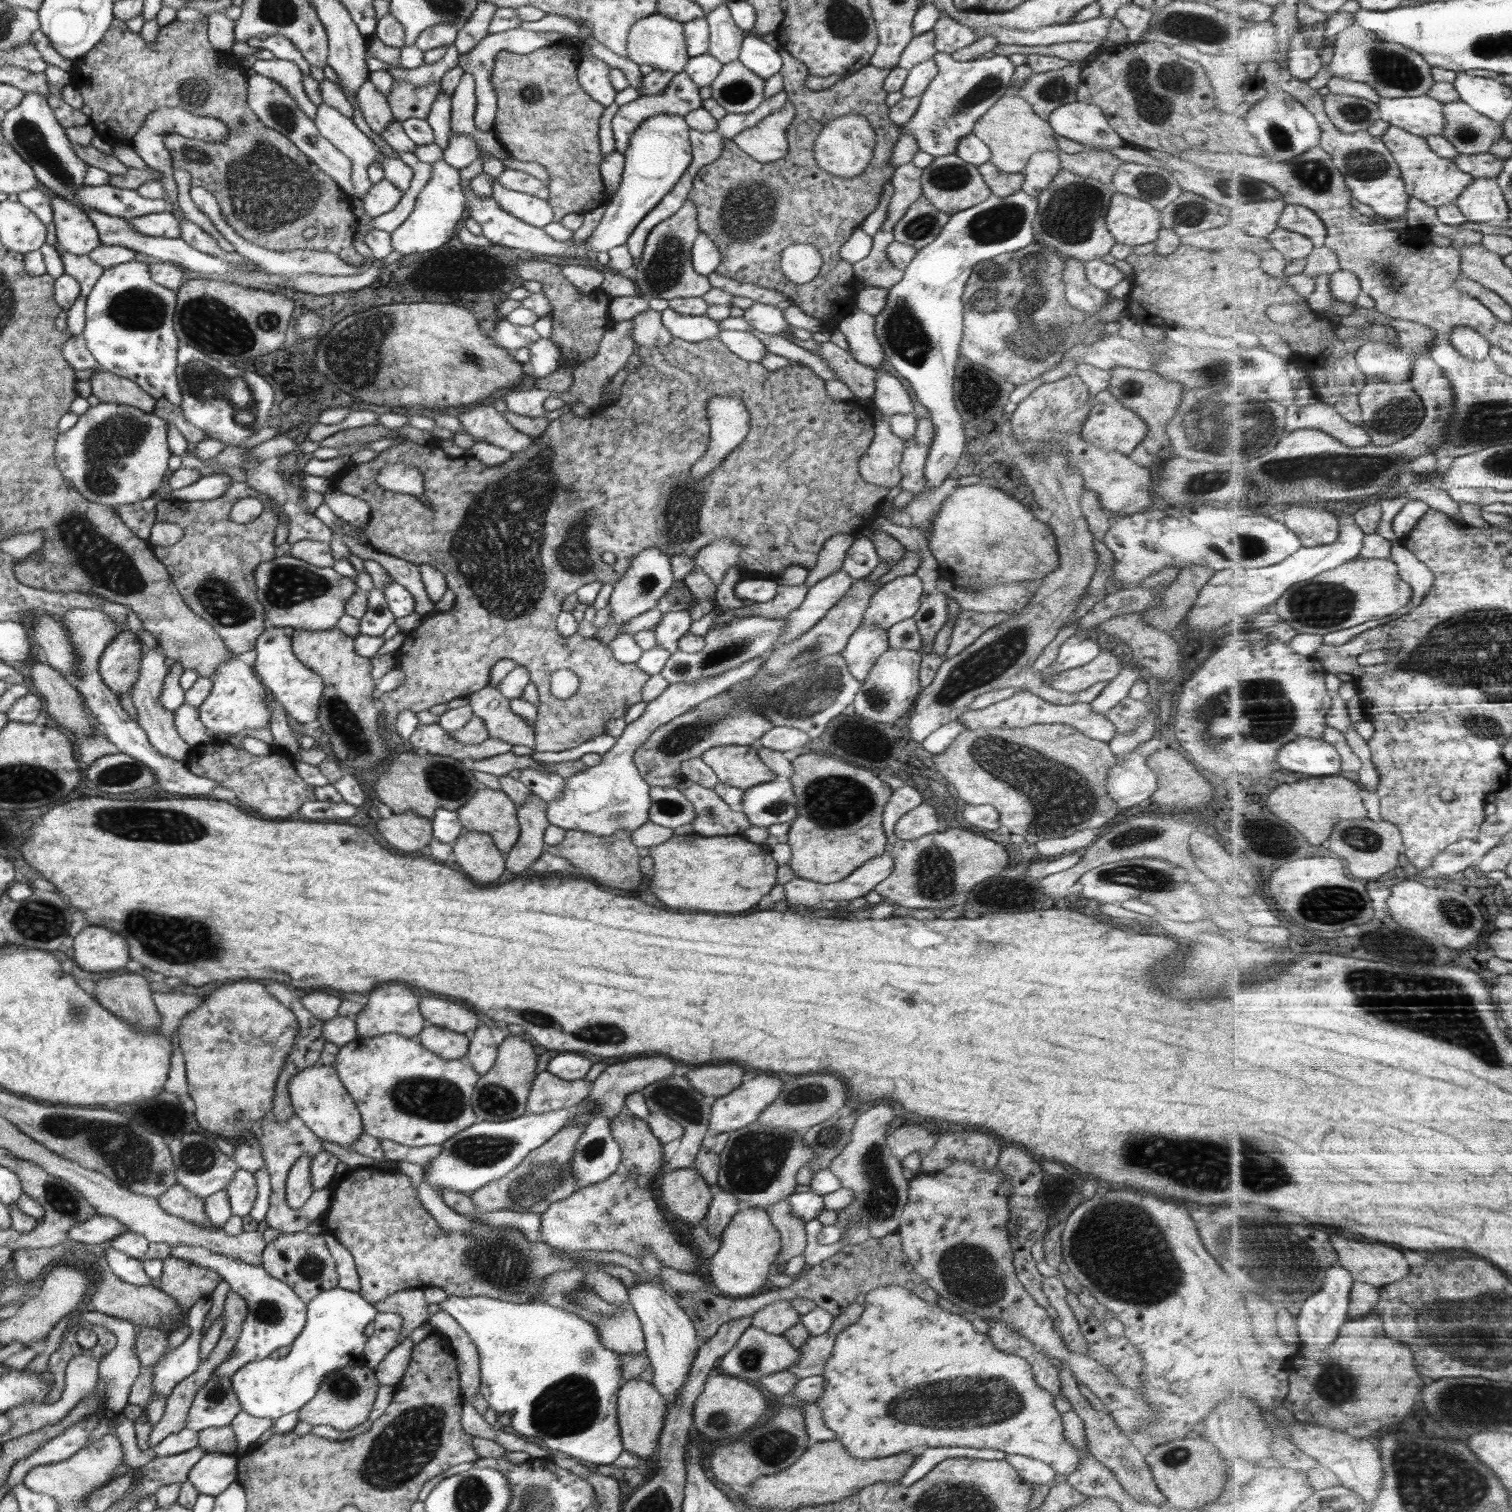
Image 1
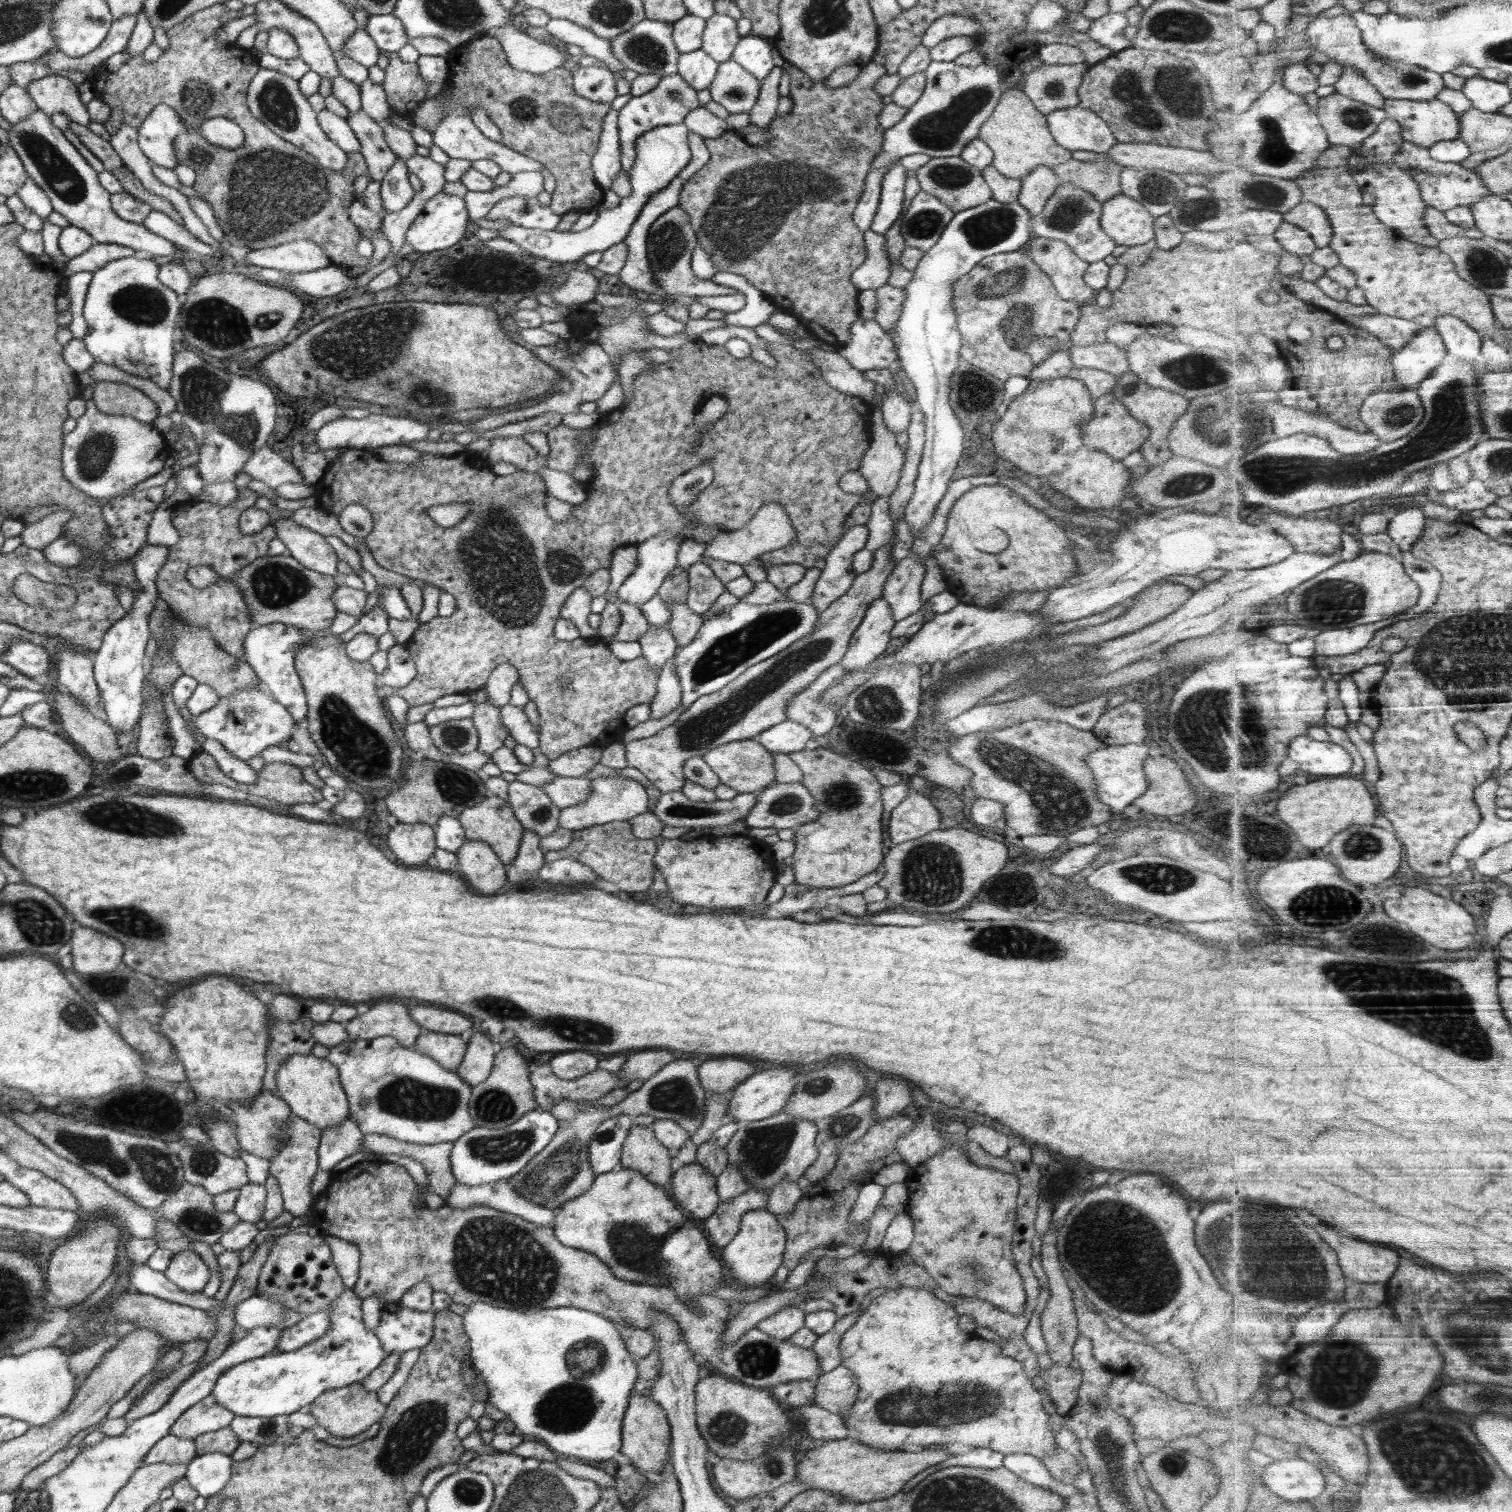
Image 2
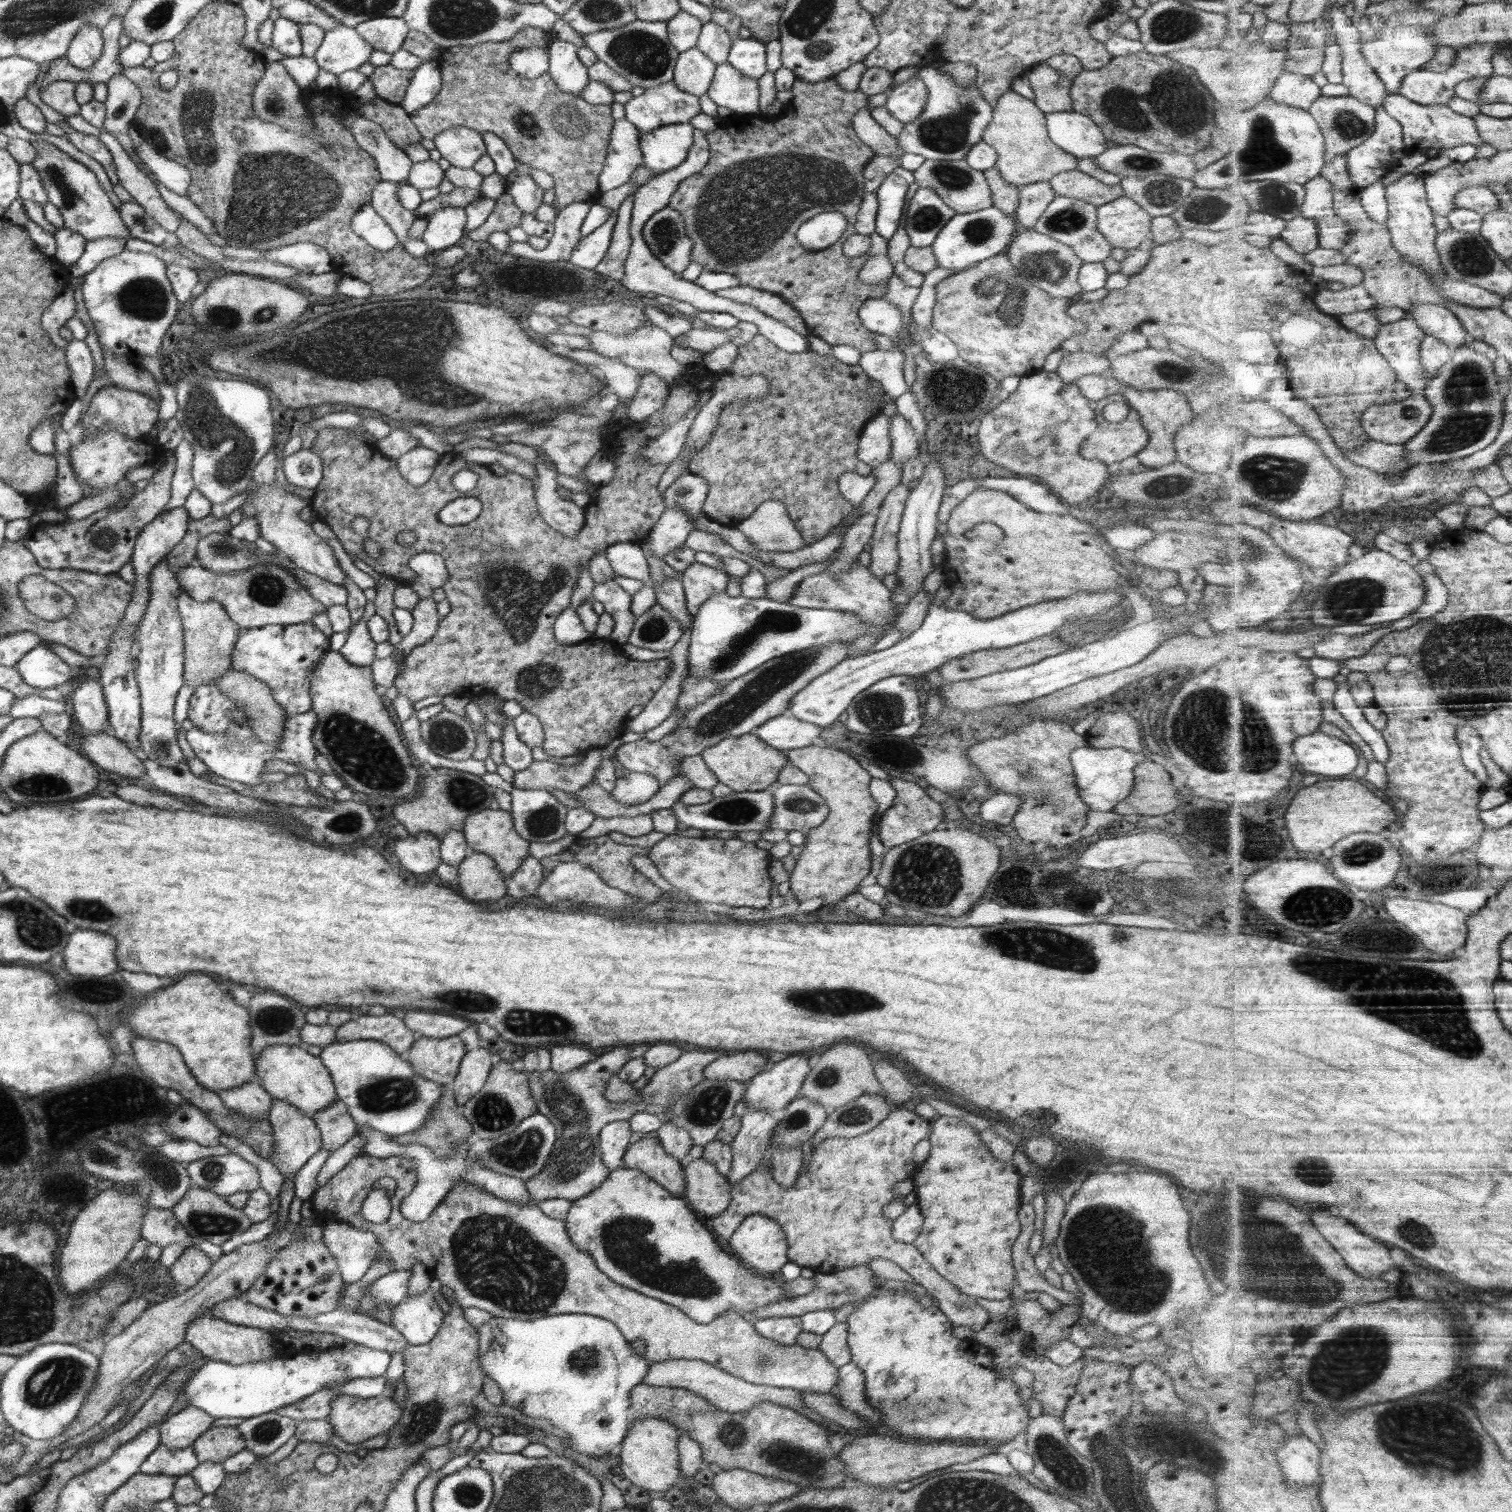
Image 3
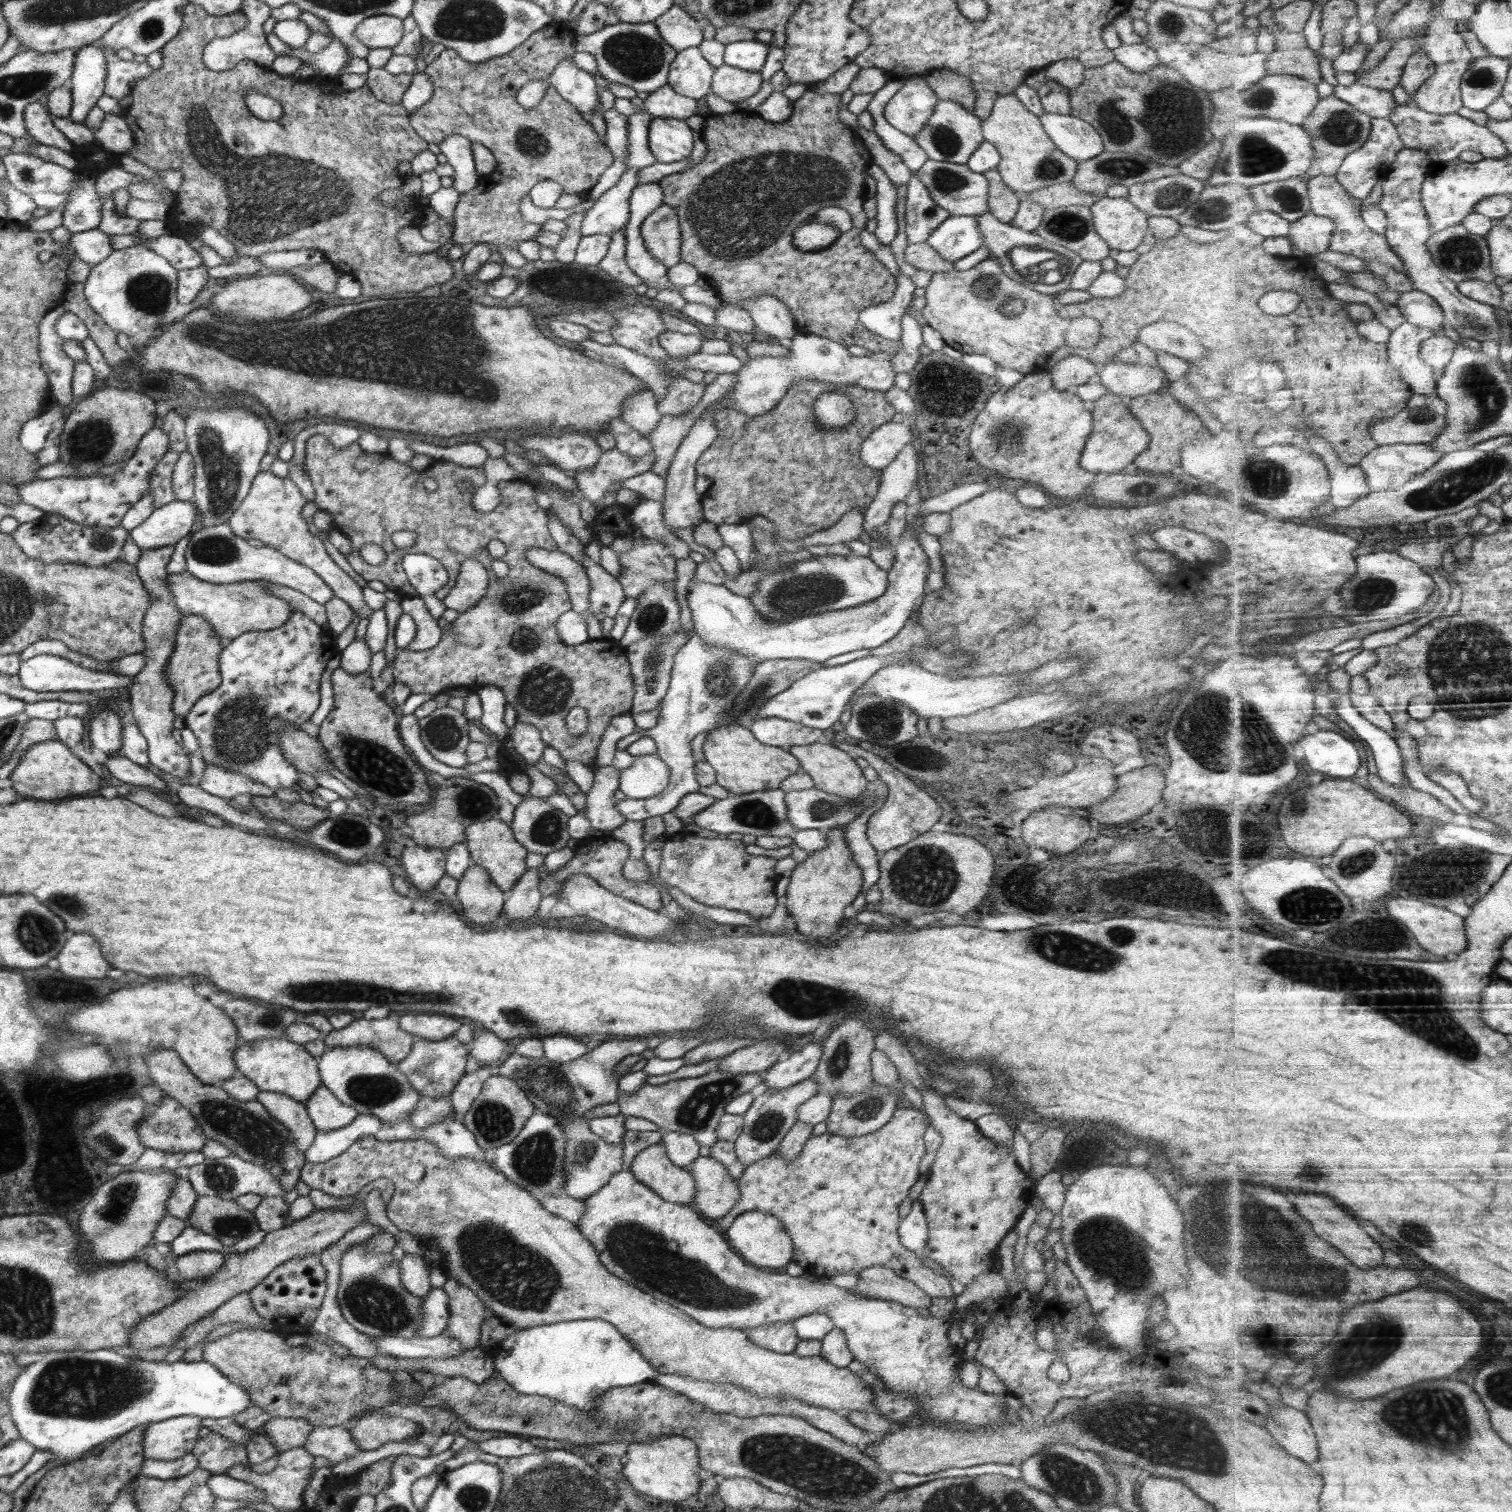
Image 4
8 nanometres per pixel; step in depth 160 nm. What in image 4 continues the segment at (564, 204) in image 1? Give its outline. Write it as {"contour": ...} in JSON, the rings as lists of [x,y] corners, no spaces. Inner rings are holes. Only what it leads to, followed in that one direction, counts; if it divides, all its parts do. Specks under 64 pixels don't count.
{"contour":[[[568,20],[552,22],[532,33],[522,45],[504,57],[492,58],[484,63],[470,63],[460,59],[456,51],[446,49],[432,64],[425,65],[423,72],[432,79],[434,88],[430,100],[409,114],[410,124],[416,134],[427,143],[436,144],[453,134],[465,136],[472,142],[487,146],[497,162],[496,168],[488,176],[480,178],[476,189],[460,193],[455,206],[455,226],[451,238],[456,245],[484,243],[496,249],[507,244],[518,249],[520,242],[536,237],[542,227],[541,224],[525,221],[520,210],[521,200],[534,185],[548,178],[561,184],[565,194],[584,194],[593,188],[599,176],[613,163],[613,154],[605,144],[604,136],[600,138],[588,119],[564,100],[552,85],[549,85],[544,98],[534,108],[524,108],[516,102],[516,93],[524,84],[531,80],[548,79],[560,61],[573,57],[576,52],[573,48],[575,37]]]}

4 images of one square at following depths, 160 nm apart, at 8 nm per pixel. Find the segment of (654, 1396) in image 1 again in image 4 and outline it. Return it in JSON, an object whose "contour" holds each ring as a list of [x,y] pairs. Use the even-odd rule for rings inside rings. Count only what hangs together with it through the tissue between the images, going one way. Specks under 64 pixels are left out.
{"contour":[[[661,1434],[650,1442],[632,1442],[627,1448],[625,1463],[622,1474],[632,1488],[641,1494],[658,1500],[680,1502],[700,1491],[698,1449],[688,1437]]]}

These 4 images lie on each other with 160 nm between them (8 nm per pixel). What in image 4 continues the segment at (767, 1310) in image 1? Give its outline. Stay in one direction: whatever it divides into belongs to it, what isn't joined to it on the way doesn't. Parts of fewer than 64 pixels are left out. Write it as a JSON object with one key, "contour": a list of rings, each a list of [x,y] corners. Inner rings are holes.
{"contour":[[[771,1322],[765,1326],[747,1329],[748,1338],[764,1349],[776,1353],[794,1353],[800,1340],[791,1322]]]}

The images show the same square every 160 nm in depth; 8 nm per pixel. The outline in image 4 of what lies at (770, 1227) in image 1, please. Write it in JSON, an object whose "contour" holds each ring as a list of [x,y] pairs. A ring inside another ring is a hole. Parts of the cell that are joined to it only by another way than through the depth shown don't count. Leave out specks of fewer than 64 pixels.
{"contour":[[[748,1211],[739,1214],[727,1228],[728,1242],[745,1261],[755,1267],[770,1270],[792,1262],[793,1242],[784,1225],[770,1213]]]}

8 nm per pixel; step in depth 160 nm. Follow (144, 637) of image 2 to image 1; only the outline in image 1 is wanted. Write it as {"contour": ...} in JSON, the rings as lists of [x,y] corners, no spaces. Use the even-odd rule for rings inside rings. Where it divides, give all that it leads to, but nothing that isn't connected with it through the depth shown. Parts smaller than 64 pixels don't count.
{"contour":[[[125,623],[100,657],[100,677],[116,693],[129,692],[138,680],[141,651],[144,644]]]}

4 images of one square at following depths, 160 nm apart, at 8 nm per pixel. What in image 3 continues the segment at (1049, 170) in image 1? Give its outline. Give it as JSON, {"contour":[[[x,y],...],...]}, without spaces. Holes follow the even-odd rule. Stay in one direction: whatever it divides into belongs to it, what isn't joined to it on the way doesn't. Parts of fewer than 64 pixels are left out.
{"contour":[[[1048,180],[1020,186],[1019,205],[1015,212],[1017,224],[1022,229],[1032,229],[1054,197],[1056,193]]]}

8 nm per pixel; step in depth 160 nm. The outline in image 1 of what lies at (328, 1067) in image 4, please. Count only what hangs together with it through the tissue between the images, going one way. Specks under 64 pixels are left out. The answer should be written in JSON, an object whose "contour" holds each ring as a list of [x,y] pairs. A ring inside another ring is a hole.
{"contour":[[[398,1033],[358,1037],[340,1047],[332,1066],[356,1103],[363,1132],[374,1138],[388,1138],[408,1147],[438,1146],[478,1121],[471,1096],[481,1075],[465,1057],[446,1060],[424,1048],[415,1038],[406,1038]]]}

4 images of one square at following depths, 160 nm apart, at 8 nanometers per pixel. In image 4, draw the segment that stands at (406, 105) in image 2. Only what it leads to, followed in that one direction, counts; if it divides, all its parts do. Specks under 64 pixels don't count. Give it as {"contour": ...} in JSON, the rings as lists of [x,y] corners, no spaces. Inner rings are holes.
{"contour":[[[370,67],[366,76],[367,85],[372,94],[382,102],[391,105],[401,103],[404,93],[413,79],[413,74],[392,74],[384,67]]]}

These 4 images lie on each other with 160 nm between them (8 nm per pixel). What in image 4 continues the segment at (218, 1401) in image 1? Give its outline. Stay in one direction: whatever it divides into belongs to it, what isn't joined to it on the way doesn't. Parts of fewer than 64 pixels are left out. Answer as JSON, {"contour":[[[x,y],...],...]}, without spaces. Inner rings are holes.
{"contour":[[[180,1416],[150,1425],[142,1439],[143,1455],[174,1460],[188,1454],[196,1444],[201,1422],[196,1416]]]}

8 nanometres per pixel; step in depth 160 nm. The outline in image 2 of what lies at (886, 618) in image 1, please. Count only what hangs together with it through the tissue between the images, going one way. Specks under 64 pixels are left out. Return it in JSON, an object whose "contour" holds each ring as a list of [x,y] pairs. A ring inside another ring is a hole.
{"contour":[[[909,553],[895,563],[883,586],[882,598],[887,600],[896,622],[918,612],[923,605],[921,584],[925,577],[925,563],[916,553]]]}

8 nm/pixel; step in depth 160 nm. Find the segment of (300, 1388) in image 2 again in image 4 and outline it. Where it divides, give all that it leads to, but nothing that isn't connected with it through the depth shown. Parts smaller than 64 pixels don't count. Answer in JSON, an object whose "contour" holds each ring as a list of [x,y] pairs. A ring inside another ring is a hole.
{"contour":[[[101,1349],[96,1351],[48,1351],[39,1362],[24,1367],[7,1395],[10,1418],[22,1439],[40,1450],[49,1450],[60,1464],[81,1458],[84,1452],[106,1445],[138,1426],[180,1416],[196,1416],[200,1419],[228,1418],[244,1412],[251,1404],[252,1393],[240,1383],[232,1381],[208,1362],[185,1362],[168,1364],[148,1362],[140,1358],[128,1358]]]}

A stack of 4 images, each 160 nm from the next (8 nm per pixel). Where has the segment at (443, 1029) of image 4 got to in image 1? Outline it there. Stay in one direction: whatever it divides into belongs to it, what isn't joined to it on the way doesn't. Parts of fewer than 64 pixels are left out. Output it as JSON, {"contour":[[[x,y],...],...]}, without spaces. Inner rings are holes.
{"contour":[[[430,998],[419,999],[420,1014],[427,1024],[442,1026],[448,1030],[465,1033],[478,1027],[478,1018],[472,1008],[454,1000]]]}

